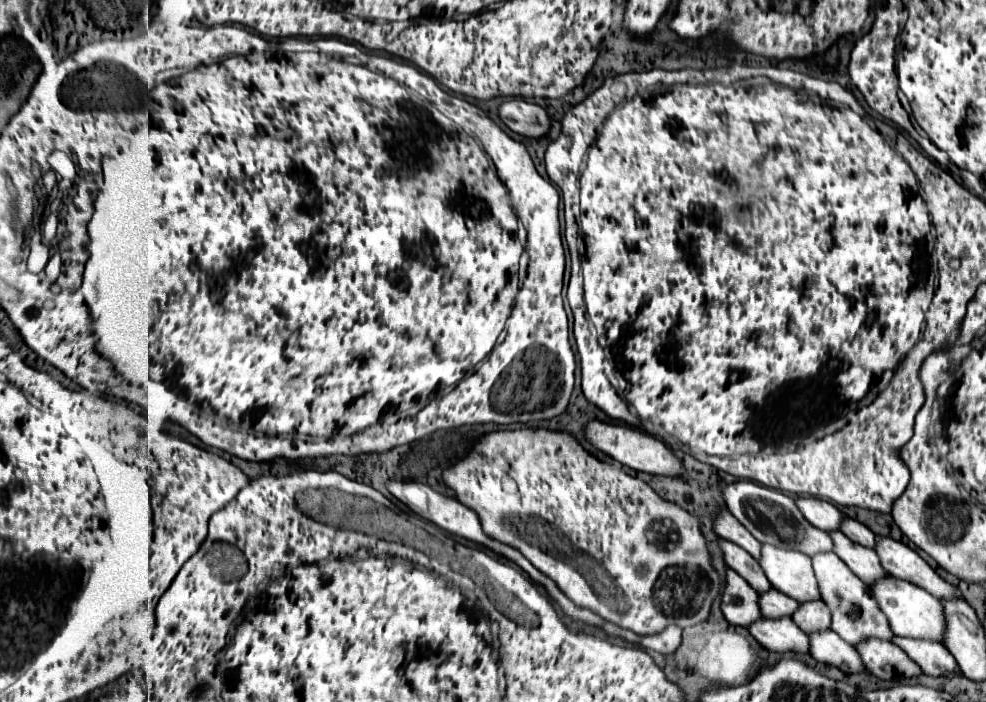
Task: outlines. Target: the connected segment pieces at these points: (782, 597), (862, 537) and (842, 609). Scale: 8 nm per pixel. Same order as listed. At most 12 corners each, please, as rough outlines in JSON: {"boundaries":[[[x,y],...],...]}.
{"boundaries":[[[777,588],[759,592],[763,616],[791,616],[799,602]],[[843,518],[841,532],[861,546],[873,548],[875,534],[853,518]],[[833,552],[811,562],[831,630],[891,640],[875,598]]]}

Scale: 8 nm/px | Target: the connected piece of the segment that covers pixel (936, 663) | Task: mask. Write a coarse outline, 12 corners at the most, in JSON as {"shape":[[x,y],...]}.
{"shape":[[893,636],[929,676],[959,672],[951,652],[941,642]]}

